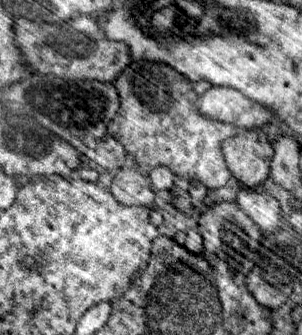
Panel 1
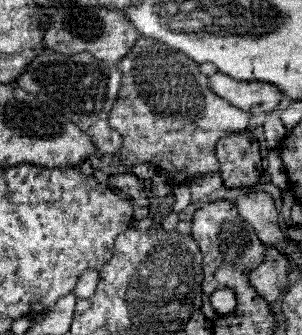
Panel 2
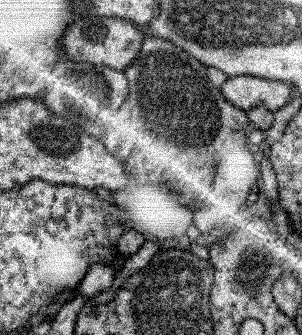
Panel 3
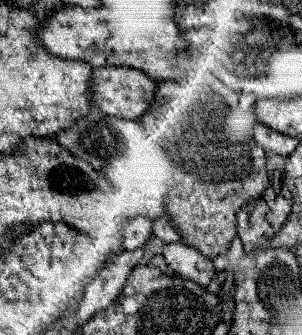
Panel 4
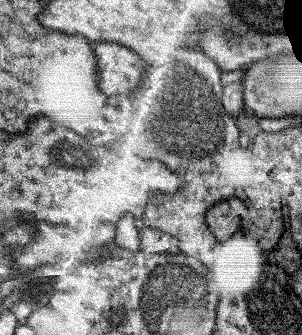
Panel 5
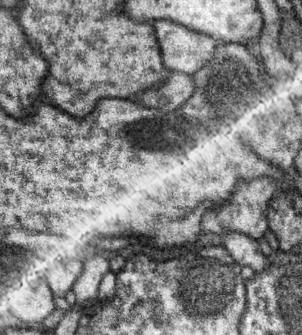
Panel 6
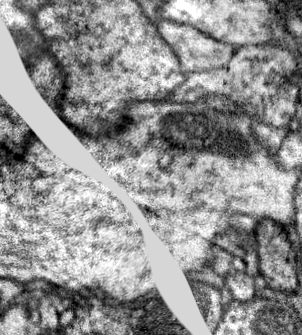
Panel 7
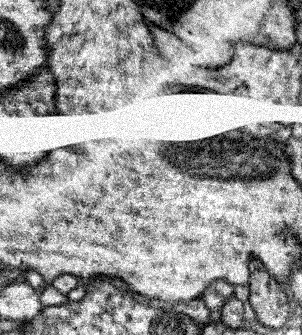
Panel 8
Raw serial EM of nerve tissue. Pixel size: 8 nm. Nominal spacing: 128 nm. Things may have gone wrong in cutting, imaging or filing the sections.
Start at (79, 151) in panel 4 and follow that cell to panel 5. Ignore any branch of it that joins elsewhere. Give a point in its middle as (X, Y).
(100, 118)

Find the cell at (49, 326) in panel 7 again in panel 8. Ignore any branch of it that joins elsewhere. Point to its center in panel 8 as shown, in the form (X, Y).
(52, 298)

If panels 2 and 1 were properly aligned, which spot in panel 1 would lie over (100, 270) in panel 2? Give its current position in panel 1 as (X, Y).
(115, 286)

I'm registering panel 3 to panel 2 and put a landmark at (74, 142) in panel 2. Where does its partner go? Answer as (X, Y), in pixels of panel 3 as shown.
(80, 160)

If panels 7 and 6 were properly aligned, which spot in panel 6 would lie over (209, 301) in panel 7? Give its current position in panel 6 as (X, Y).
(234, 280)

